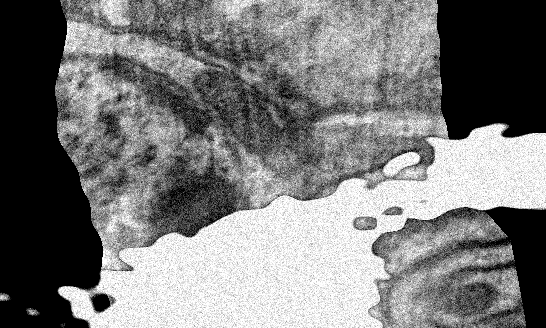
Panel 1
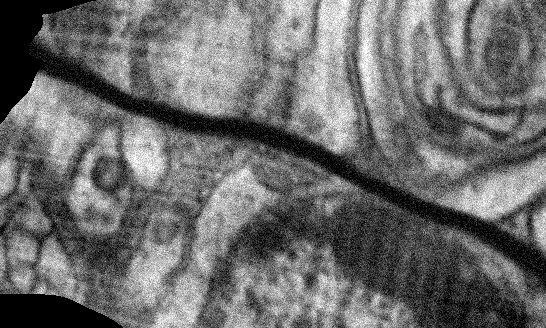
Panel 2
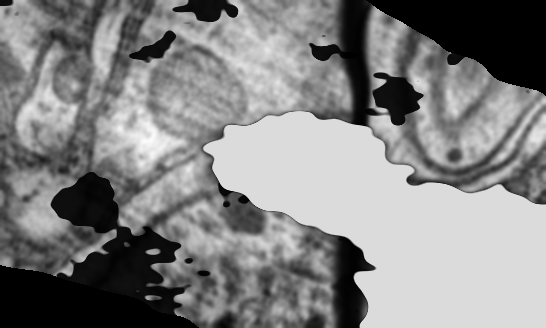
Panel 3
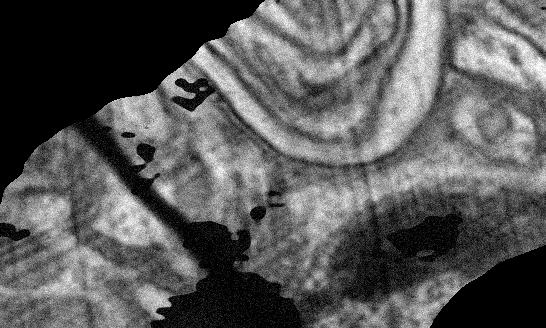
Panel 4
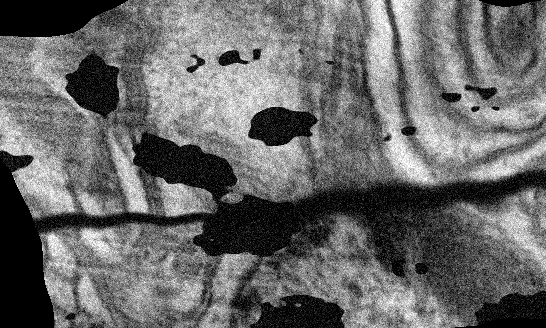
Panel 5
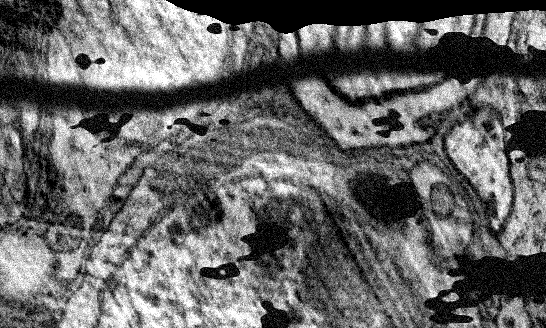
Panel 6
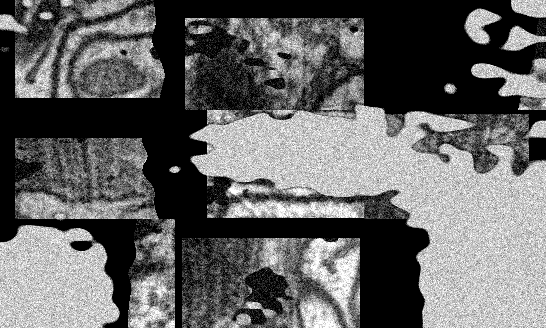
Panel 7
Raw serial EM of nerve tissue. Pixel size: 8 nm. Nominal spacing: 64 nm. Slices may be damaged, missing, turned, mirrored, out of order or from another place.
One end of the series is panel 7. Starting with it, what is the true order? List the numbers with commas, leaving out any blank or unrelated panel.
7, 2, 4, 1, 5, 6, 3

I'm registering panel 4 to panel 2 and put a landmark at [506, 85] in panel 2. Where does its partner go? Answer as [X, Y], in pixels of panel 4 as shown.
[343, 17]

